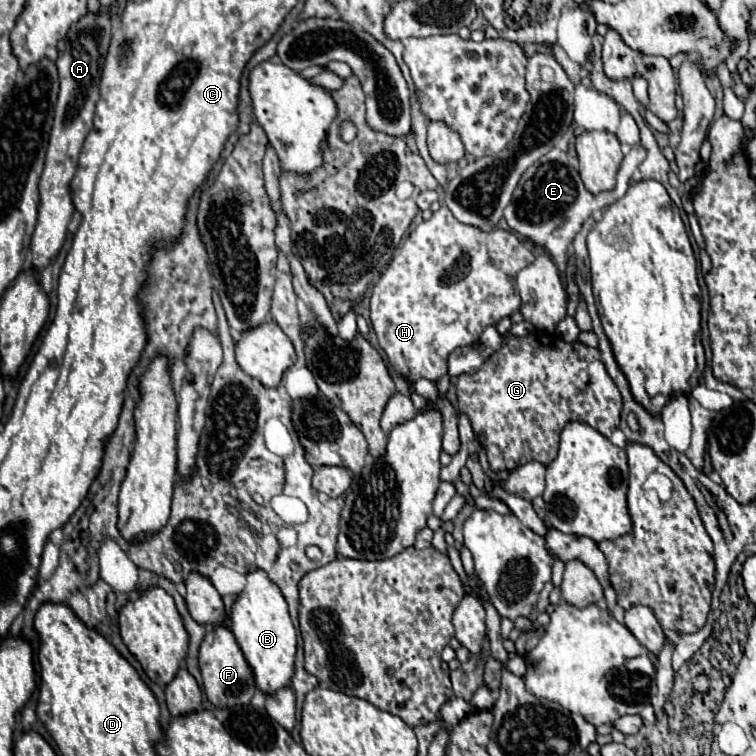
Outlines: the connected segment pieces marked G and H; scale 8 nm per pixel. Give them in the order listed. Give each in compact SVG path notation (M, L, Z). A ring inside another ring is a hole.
M531 332L525 336L503 334L503 344L495 350L483 366L473 374L461 374L457 382L459 410L471 420L477 434L485 436L485 452L493 472L513 470L525 462L537 460L541 464L551 464L557 456L557 446L561 440L561 430L567 422L585 422L599 430L603 436L611 436L621 422L621 394L609 374L605 374L605 364L597 348L589 348L583 342L567 344L557 334Z
M441 206L429 220L421 222L397 248L387 270L373 286L371 296L371 324L377 334L379 346L385 350L393 368L415 378L437 380L447 372L447 356L459 346L469 346L483 330L497 324L501 318L511 316L521 306L515 290L515 276L519 270L533 262L533 252L519 242L517 234L509 230L481 232L475 226L467 226L453 218L447 206Z

